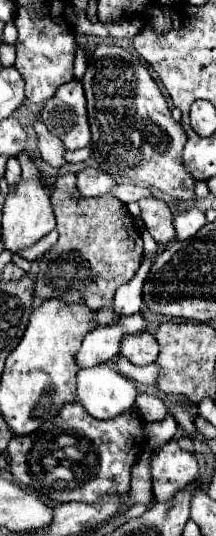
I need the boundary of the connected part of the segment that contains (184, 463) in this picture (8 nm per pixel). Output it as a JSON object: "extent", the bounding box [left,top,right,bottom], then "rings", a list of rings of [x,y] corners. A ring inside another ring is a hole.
{"extent":[150,440,198,502],"rings":[[[170,440],[154,452],[150,472],[154,500],[168,502],[198,476],[198,462],[192,452],[182,450],[174,440]]]}

